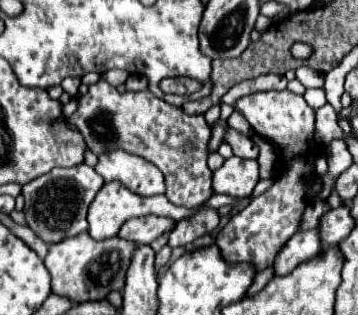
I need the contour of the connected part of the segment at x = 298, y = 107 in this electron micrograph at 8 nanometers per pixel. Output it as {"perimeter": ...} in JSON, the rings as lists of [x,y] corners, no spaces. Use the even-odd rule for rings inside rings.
{"perimeter":[[[290,90],[254,92],[242,96],[234,108],[244,114],[256,134],[274,142],[282,150],[284,158],[284,168],[274,184],[262,196],[252,198],[244,210],[234,214],[216,238],[216,244],[228,262],[254,262],[256,270],[260,272],[274,264],[276,254],[298,232],[302,214],[306,210],[308,188],[316,180],[314,162],[324,154],[324,146],[314,138],[316,112],[306,104],[302,96]]]}

